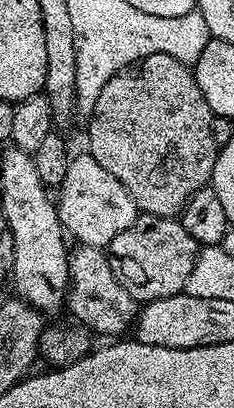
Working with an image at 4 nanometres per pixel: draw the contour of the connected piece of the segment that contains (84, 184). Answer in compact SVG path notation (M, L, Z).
M88 153L74 154L70 158L67 165L67 177L59 180L59 187L61 187L61 192L58 195L56 192L55 195L59 221L70 236L74 235L77 238L78 244L108 248L109 243L115 241L115 237L119 237L123 229L131 226L139 214L131 193L127 193L127 189L123 189L123 185L119 185L119 181L115 181L115 177L111 177L111 173L107 173L107 169L103 169L103 165L99 165L99 161L95 161L95 157L91 157Z

